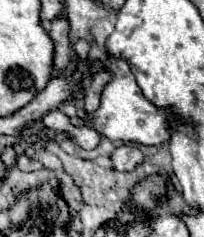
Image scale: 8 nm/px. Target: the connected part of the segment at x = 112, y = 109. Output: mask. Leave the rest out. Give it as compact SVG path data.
M108 56L106 64L96 64L92 72L98 72L102 68L110 68L114 72L112 82L106 84L102 92L102 102L96 112L92 112L94 128L104 134L110 140L122 140L122 142L134 142L134 144L164 144L170 140L170 110L168 108L158 108L152 102L148 102L136 84L136 78L126 62L120 62L112 56Z

